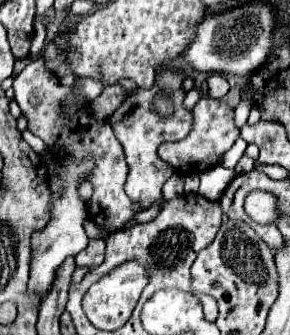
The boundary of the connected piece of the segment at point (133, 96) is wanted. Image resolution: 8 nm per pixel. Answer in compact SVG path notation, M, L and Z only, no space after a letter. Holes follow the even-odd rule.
M160 65L156 69L156 81L154 81L154 85L150 89L138 87L134 93L128 93L126 99L124 99L124 103L110 117L110 125L112 125L118 141L124 147L126 161L128 161L128 167L130 167L130 175L128 175L128 181L126 181L124 189L132 197L132 201L138 201L144 209L150 207L154 201L162 199L162 185L174 173L174 169L158 157L156 149L164 141L183 140L192 131L192 113L184 107L184 97L186 97L186 91L182 87L184 77L186 75L184 75L182 69ZM160 91L170 93L172 101L174 101L174 107L176 107L174 115L168 117L168 119L160 119L152 111L152 101L154 101L154 97Z

